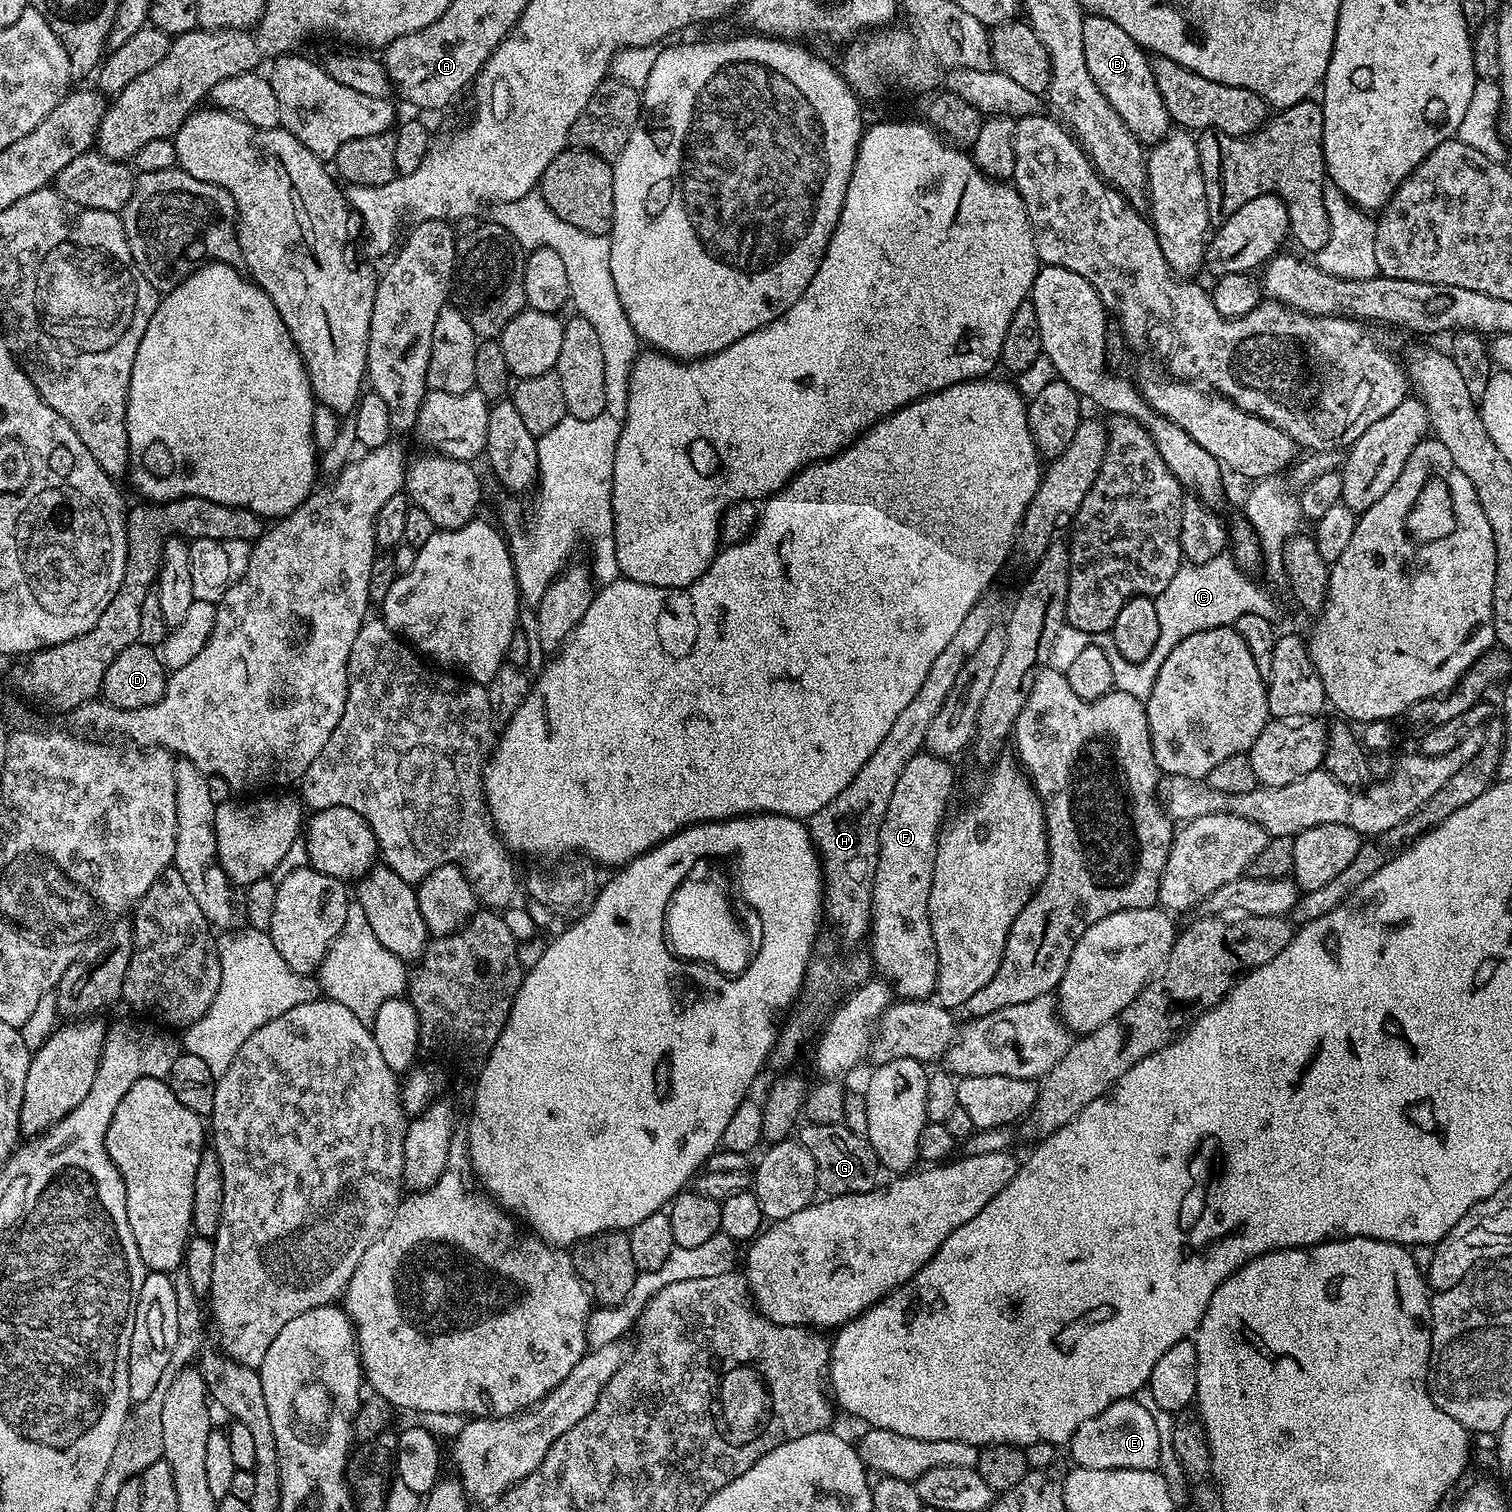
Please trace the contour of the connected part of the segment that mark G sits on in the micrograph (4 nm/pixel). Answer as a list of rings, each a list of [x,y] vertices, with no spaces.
[[[809,1124],[799,1129],[798,1139],[814,1157],[816,1183],[821,1193],[828,1196],[845,1196],[872,1192],[878,1187],[876,1172],[878,1161],[867,1139],[858,1133],[852,1133],[846,1124]]]

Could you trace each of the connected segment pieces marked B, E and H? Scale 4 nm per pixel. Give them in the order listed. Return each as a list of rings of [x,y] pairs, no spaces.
[[[1091,14],[1084,18],[1082,47],[1086,50],[1086,66],[1090,69],[1090,78],[1094,78],[1102,94],[1106,94],[1106,102],[1114,106],[1118,118],[1122,118],[1130,134],[1136,136],[1144,146],[1165,140],[1174,125],[1166,110],[1166,102],[1162,102],[1162,94],[1158,94],[1149,53],[1138,42],[1134,42],[1134,38],[1130,38],[1122,26],[1110,22],[1110,18]]]
[[[1128,1397],[1111,1403],[1110,1406],[1102,1412],[1095,1415],[1087,1422],[1082,1422],[1078,1430],[1073,1434],[1068,1443],[1068,1450],[1077,1467],[1094,1470],[1104,1469],[1138,1469],[1155,1471],[1159,1466],[1160,1456],[1164,1451],[1164,1445],[1161,1442],[1161,1436],[1158,1434],[1157,1423],[1154,1422],[1152,1412],[1146,1410],[1139,1402],[1139,1399]]]
[[[993,594],[985,595],[972,609],[966,618],[962,618],[962,626],[958,626],[958,631],[954,638],[946,645],[946,650],[934,658],[934,666],[930,666],[930,674],[926,674],[926,682],[918,689],[918,694],[914,694],[913,700],[904,707],[902,714],[898,714],[898,719],[894,726],[890,726],[890,731],[886,733],[886,738],[866,758],[866,766],[854,774],[850,786],[838,794],[838,798],[831,800],[822,810],[818,810],[814,815],[808,817],[808,833],[812,836],[812,843],[816,845],[816,850],[820,854],[820,871],[824,874],[824,910],[823,915],[832,919],[834,927],[840,931],[840,936],[844,940],[860,940],[869,933],[872,923],[872,891],[874,890],[874,874],[878,870],[878,854],[880,853],[880,831],[882,822],[886,818],[886,806],[890,806],[890,798],[894,798],[894,786],[898,783],[898,778],[902,778],[902,770],[906,770],[906,762],[914,758],[924,748],[926,730],[930,730],[930,722],[938,715],[938,710],[946,702],[950,690],[954,690],[954,682],[958,682],[958,674],[962,674],[962,666],[974,650],[985,640],[986,634],[994,630],[1005,619],[1006,608],[1000,605],[1000,600]]]

